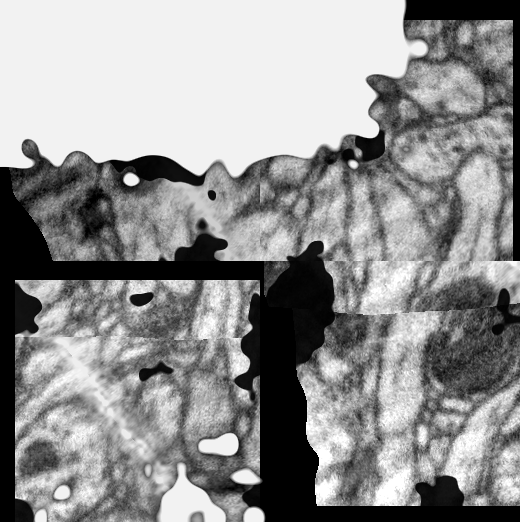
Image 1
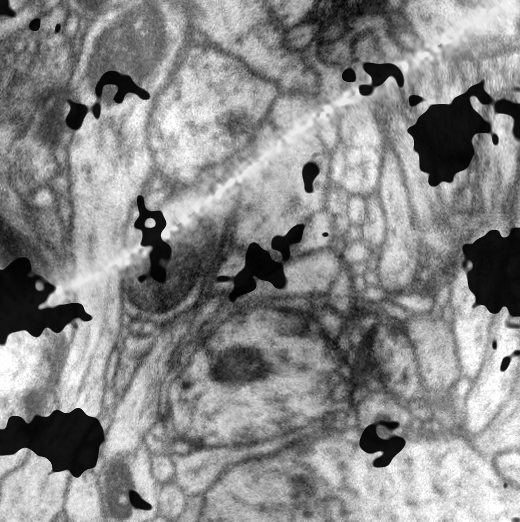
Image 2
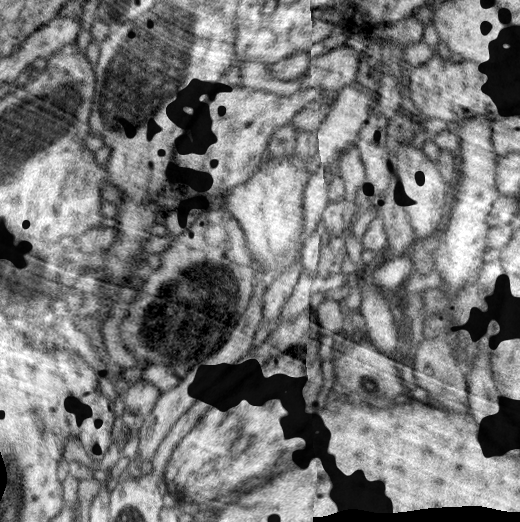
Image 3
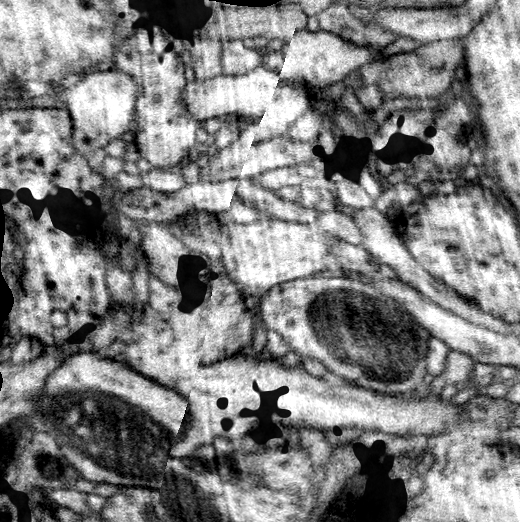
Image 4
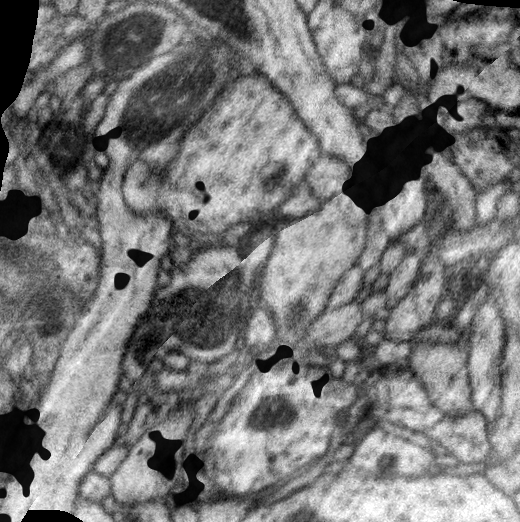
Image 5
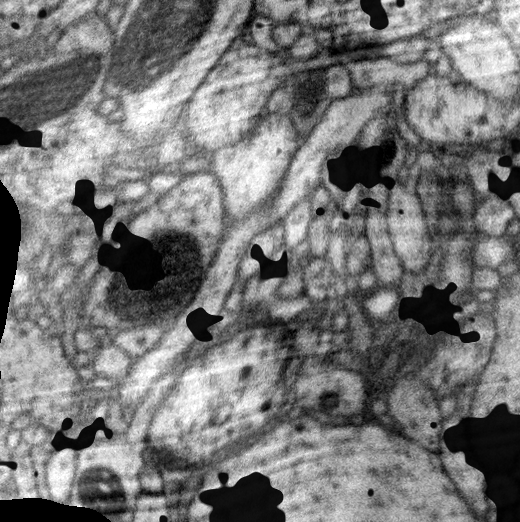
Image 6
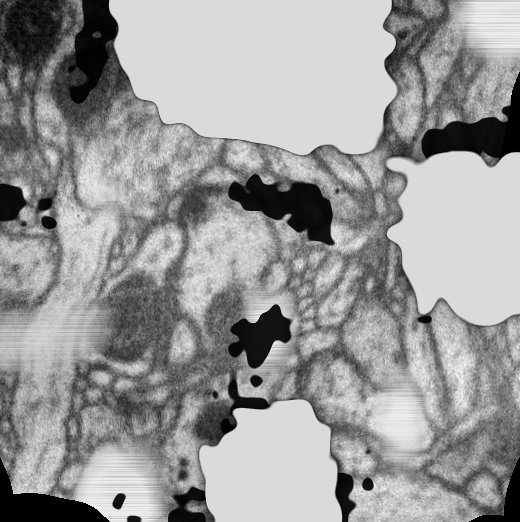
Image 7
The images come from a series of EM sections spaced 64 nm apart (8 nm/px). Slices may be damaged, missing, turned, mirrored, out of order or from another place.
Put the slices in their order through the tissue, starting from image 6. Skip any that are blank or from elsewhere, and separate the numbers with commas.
6, 3, 4, 1, 2, 5, 7

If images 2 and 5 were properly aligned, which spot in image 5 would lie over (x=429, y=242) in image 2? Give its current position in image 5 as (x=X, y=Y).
(x=458, y=263)

